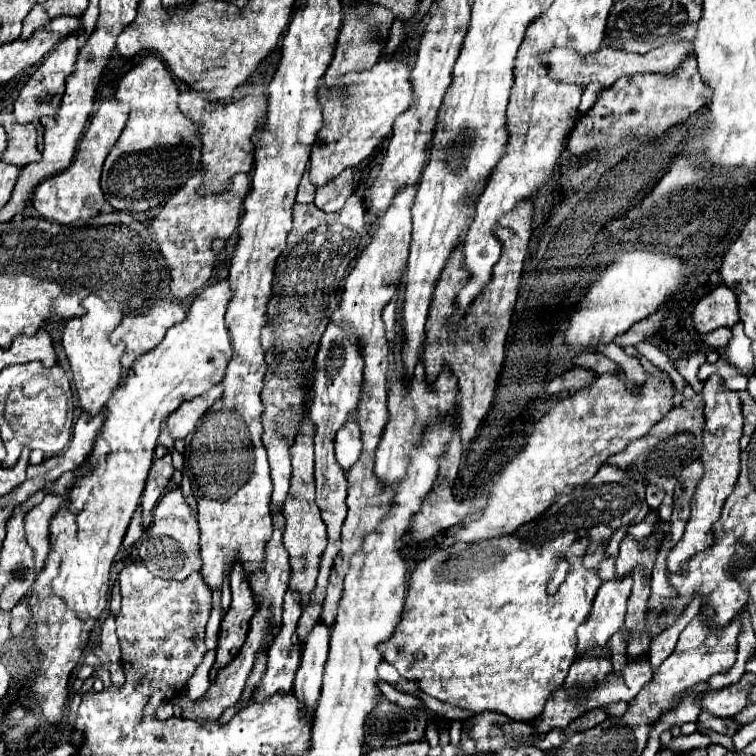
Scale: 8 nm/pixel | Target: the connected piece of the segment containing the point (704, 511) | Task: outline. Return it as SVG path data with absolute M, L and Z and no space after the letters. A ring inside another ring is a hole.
M711 375L703 387L703 401L705 401L705 425L703 425L703 451L699 455L699 461L703 463L703 477L691 499L691 517L685 527L685 535L667 555L667 573L671 575L673 573L679 575L679 571L683 573L687 567L687 561L695 553L711 547L713 523L719 521L723 503L731 495L739 477L739 461L741 461L739 439L743 435L743 415L741 415L739 395L735 391L729 391L723 385L721 377Z

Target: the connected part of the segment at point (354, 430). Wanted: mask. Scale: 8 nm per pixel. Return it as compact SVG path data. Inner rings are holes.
M353 415L335 439L335 455L343 471L349 471L351 465L361 455L361 431L359 431L359 425L353 421Z

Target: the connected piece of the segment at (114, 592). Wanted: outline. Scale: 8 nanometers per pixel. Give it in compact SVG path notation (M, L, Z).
M114 584L112 586L109 599L109 605L111 605L109 606L110 612L114 615L114 617L117 617L121 605L121 595L118 584Z

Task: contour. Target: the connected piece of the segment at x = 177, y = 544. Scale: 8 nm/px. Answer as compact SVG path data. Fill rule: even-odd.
M175 489L167 493L159 505L153 511L153 521L151 527L145 531L137 543L139 555L143 563L153 571L153 575L163 577L163 579L175 579L183 581L191 573L201 571L201 555L199 555L199 523L193 511L185 503L185 495L181 489Z

